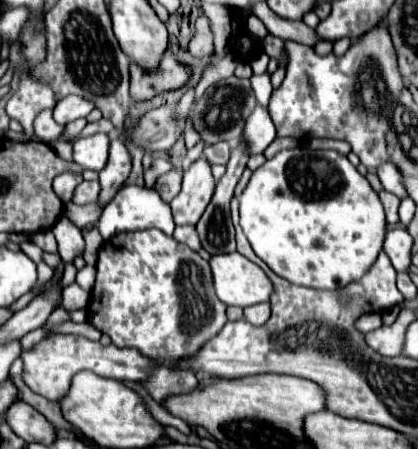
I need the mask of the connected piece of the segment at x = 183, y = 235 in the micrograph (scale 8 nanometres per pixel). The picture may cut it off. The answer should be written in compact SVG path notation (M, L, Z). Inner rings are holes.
M177 226L175 232L173 232L173 238L185 246L189 246L191 250L199 250L201 244L199 244L199 238L197 238L197 230L195 226Z

